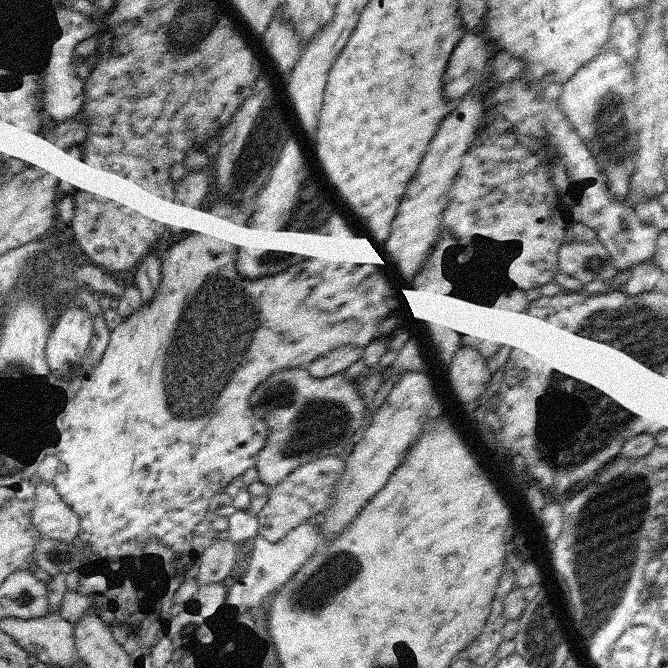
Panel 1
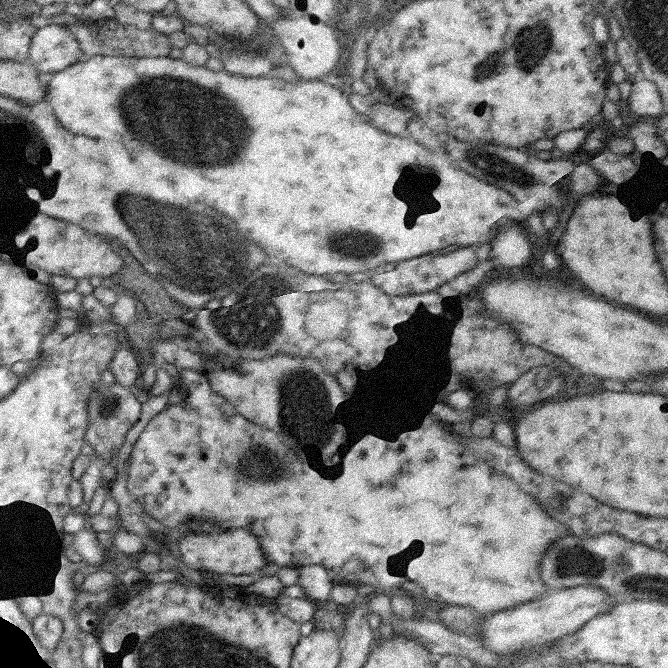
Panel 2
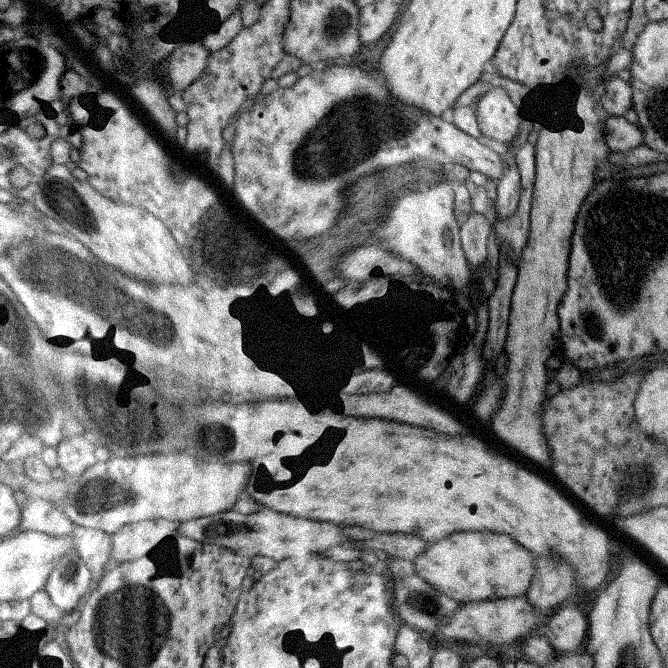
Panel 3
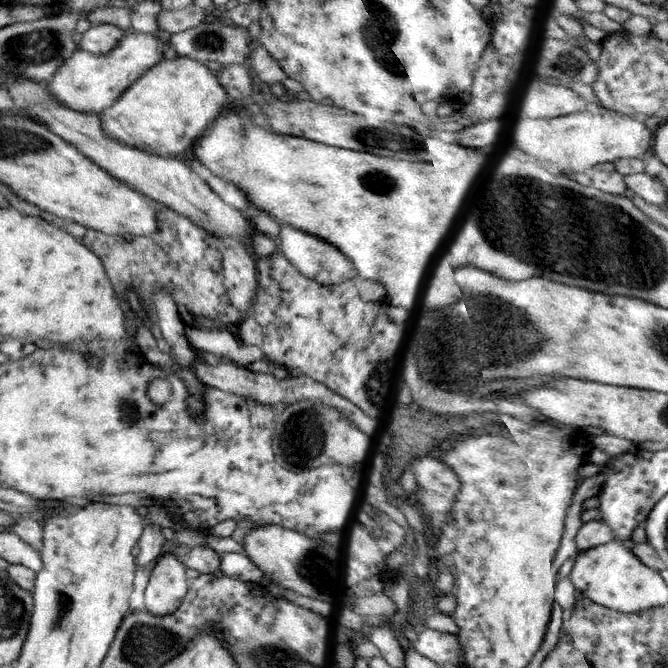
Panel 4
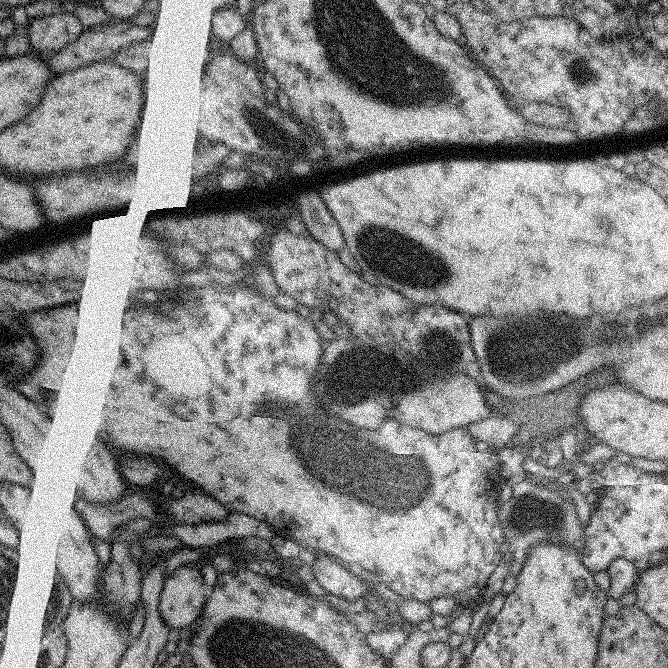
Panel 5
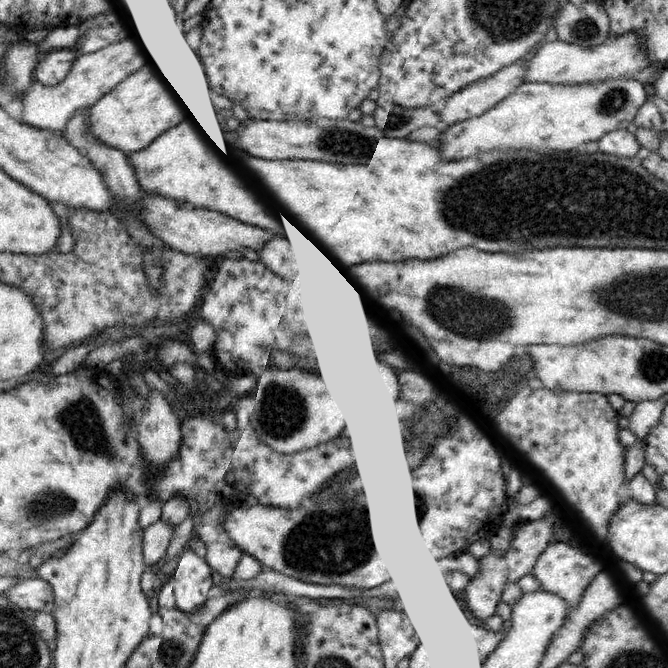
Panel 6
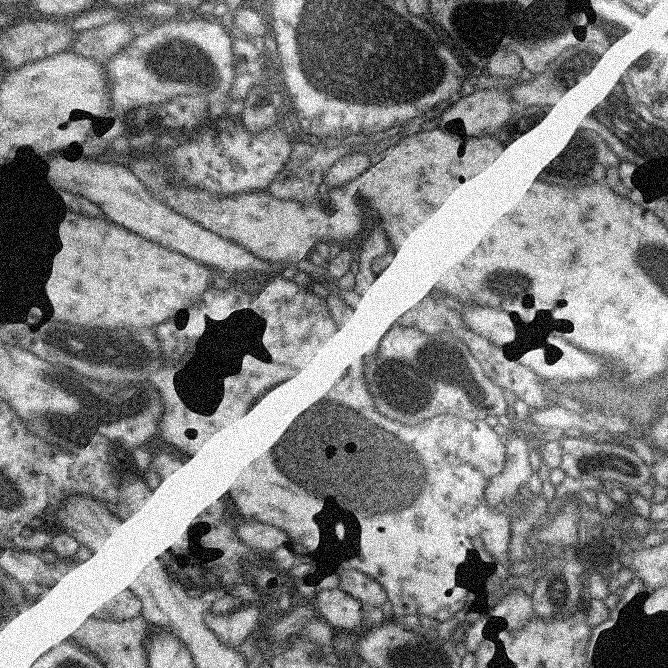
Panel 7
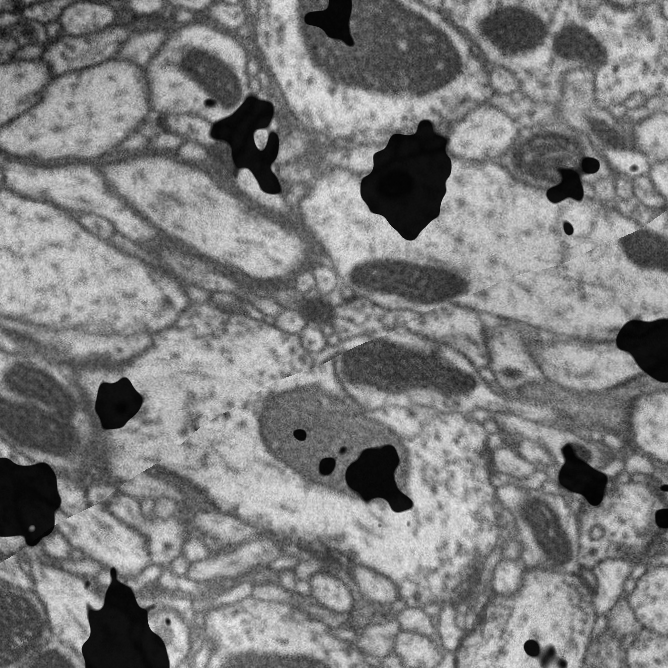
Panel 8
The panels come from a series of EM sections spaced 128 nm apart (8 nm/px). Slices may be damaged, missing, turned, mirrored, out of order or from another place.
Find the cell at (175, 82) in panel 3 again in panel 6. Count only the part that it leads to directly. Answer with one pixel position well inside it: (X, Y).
(565, 572)

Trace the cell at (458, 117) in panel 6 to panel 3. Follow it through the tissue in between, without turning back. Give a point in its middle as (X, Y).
(131, 541)

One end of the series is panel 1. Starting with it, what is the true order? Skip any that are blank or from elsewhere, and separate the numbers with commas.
1, 7, 8, 5, 2, 4, 6, 3

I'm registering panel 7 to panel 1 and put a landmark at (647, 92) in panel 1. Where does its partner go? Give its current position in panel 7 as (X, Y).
(110, 24)

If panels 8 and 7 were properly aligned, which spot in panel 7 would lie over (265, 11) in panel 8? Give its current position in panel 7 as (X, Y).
(264, 21)

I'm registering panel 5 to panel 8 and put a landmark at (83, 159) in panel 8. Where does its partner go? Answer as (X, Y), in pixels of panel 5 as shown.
(54, 178)

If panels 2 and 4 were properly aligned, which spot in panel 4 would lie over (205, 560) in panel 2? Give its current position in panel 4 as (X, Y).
(324, 591)

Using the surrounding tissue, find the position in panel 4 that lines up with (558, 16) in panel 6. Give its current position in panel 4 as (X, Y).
(560, 52)

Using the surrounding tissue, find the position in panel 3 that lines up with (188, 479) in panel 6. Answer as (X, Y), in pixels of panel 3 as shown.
(493, 218)

